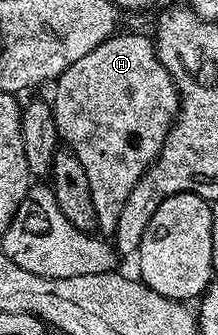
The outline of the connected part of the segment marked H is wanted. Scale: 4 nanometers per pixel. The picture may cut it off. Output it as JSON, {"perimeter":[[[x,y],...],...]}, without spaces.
{"perimeter":[[[123,32],[108,36],[102,44],[95,46],[95,50],[83,54],[79,62],[71,62],[71,66],[56,77],[51,95],[57,135],[64,147],[83,162],[83,170],[87,170],[87,179],[91,182],[91,202],[95,202],[97,228],[109,234],[116,233],[119,210],[123,210],[127,194],[135,190],[135,182],[139,182],[141,175],[155,162],[159,150],[163,150],[163,142],[181,107],[175,82],[157,57],[156,43],[137,32]]]}

